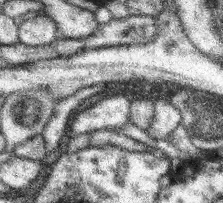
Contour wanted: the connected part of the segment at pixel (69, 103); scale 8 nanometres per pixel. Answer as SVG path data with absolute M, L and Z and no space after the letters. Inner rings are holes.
M95 85L82 88L69 96L69 98L64 98L55 103L52 110L53 114L41 132L43 140L45 141L46 152L50 155L48 161L58 154L57 149L59 142L61 142L61 138L65 136L67 124L69 124L72 119L71 112L73 112L73 110L75 110L86 98L91 98L91 96L103 92L101 86L107 85Z

